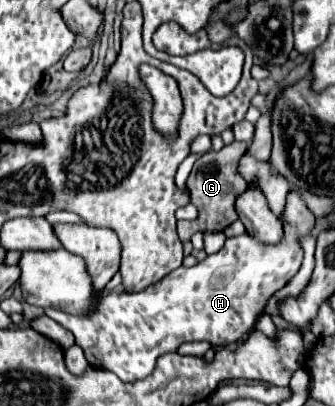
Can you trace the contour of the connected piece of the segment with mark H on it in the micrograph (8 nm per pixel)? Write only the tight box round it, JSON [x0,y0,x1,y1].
[45,190,315,382]

